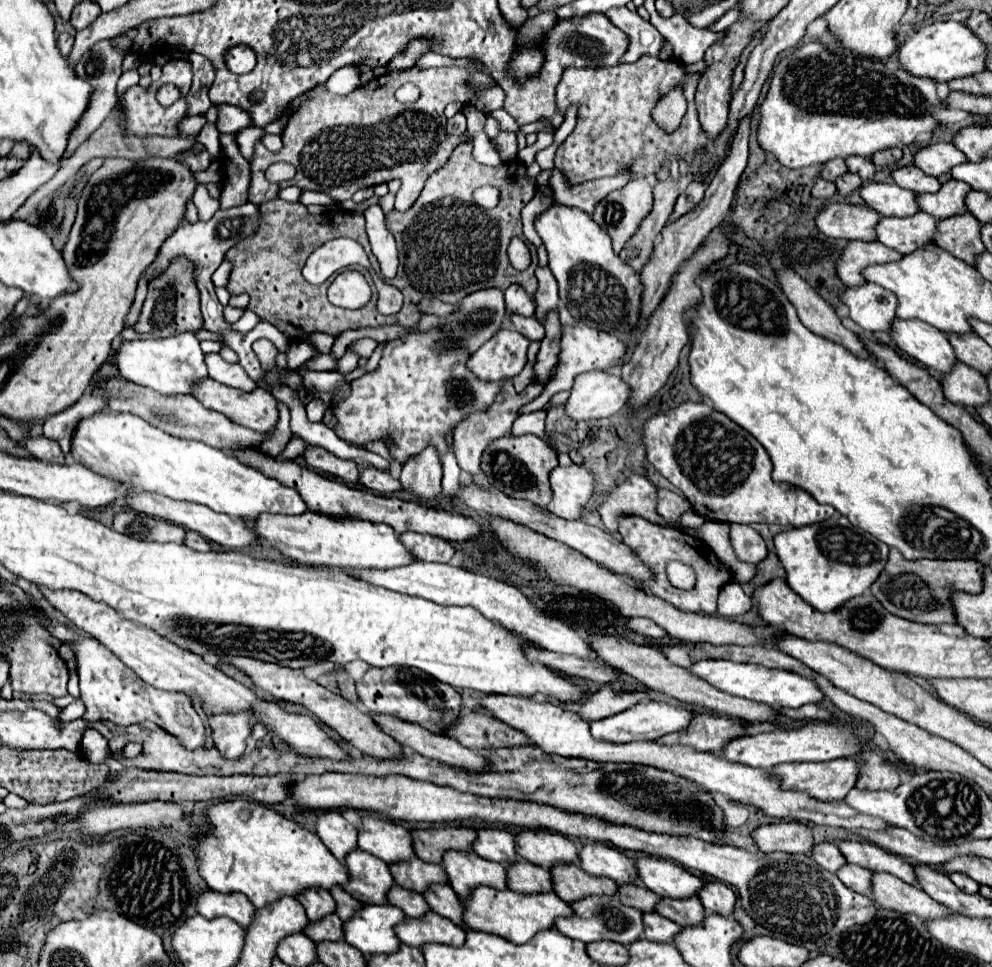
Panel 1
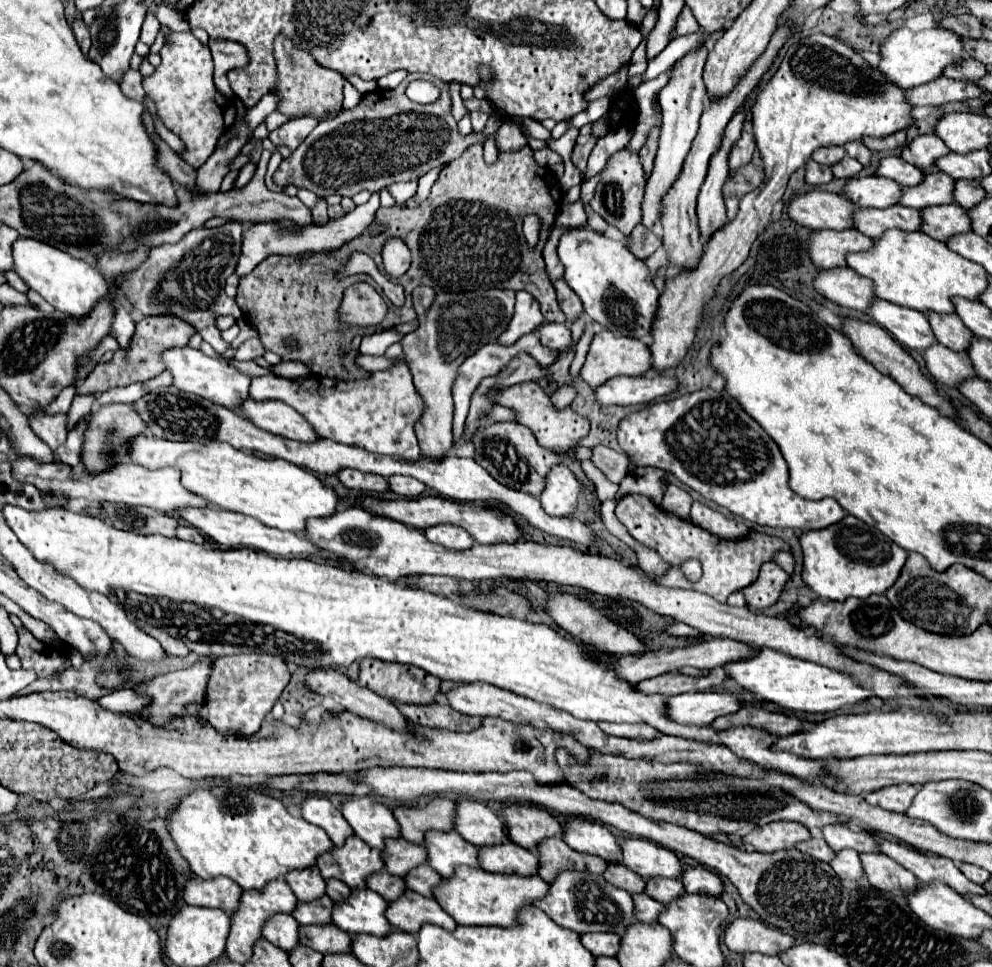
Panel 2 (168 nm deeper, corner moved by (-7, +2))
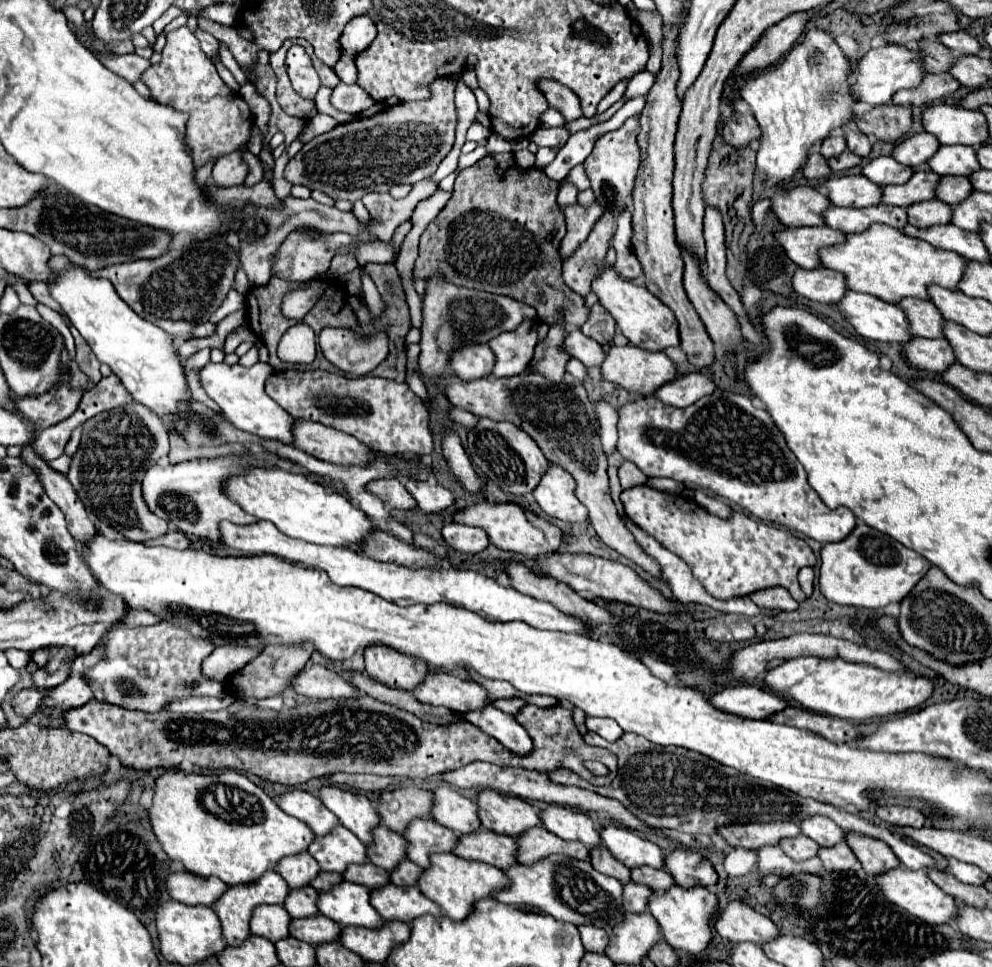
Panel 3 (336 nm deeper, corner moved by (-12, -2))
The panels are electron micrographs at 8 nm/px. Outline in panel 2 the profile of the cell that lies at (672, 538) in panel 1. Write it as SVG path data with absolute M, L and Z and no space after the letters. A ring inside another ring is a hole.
M639 494L623 496L617 502L615 514L617 514L619 522L629 530L629 534L639 544L655 550L661 556L661 560L669 564L669 570L663 576L659 576L659 578L655 574L647 574L639 566L635 566L645 578L649 578L651 582L655 582L659 586L667 586L667 588L697 590L697 592L709 594L717 602L725 602L731 592L741 590L741 588L749 586L751 582L755 582L757 574L759 574L759 566L763 562L769 562L777 550L789 550L789 546L783 540L779 540L775 536L761 534L761 532L749 532L743 540L725 540L725 538L719 538L719 536L709 534L707 530L703 530L703 528L699 528L699 526L695 526L691 522L679 520L679 518L663 512L649 498L639 496ZM687 558L697 558L701 562L703 576L701 576L699 582L689 582L679 572L679 562L683 562Z

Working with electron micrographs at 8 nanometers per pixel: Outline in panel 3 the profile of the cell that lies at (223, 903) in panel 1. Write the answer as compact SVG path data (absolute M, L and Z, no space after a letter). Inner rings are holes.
M172 872L166 878L166 890L170 894L172 900L180 900L182 904L204 904L204 906L212 906L216 902L216 898L220 898L220 894L228 888L228 884L220 882L220 878L202 878L196 876L192 872Z

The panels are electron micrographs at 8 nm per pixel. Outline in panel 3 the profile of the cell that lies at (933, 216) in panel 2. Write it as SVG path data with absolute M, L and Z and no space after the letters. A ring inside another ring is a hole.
M922 200L906 208L908 224L916 228L928 228L936 224L948 224L950 222L950 206L940 200Z

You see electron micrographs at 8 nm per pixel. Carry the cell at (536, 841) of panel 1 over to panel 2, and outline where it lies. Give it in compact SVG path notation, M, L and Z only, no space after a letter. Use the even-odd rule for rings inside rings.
M505 806L499 816L505 816L507 836L515 844L535 850L543 840L563 836L563 826L549 812L537 806Z

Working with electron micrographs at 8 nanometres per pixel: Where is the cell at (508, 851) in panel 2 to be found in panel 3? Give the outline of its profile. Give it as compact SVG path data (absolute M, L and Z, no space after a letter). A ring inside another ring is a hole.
M476 830L470 834L460 834L458 844L454 846L454 854L466 860L478 860L492 864L496 868L508 868L516 864L518 844L512 836L498 834L492 830Z

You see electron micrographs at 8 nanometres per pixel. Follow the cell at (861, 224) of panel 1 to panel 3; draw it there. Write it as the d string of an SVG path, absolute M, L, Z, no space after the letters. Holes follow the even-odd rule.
M796 186L790 190L776 190L770 196L772 212L788 228L824 226L822 212L828 208L828 198L810 186Z

